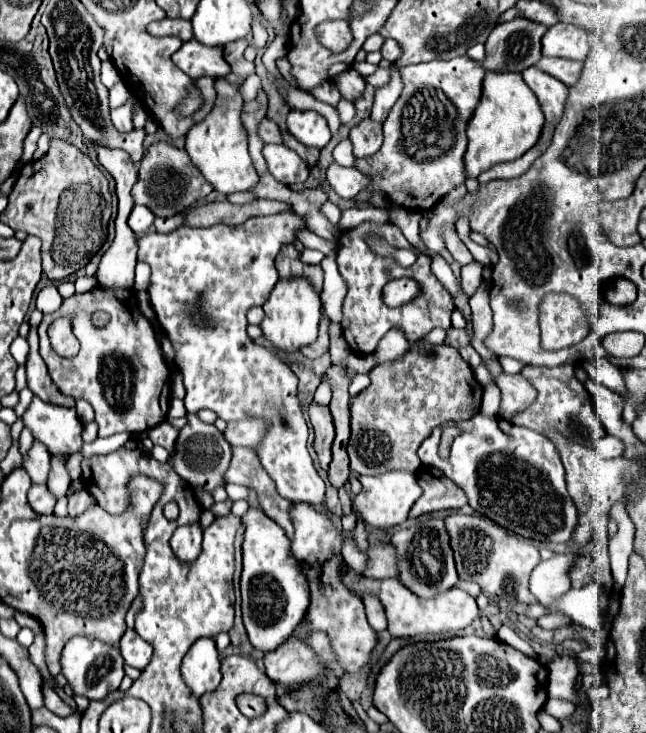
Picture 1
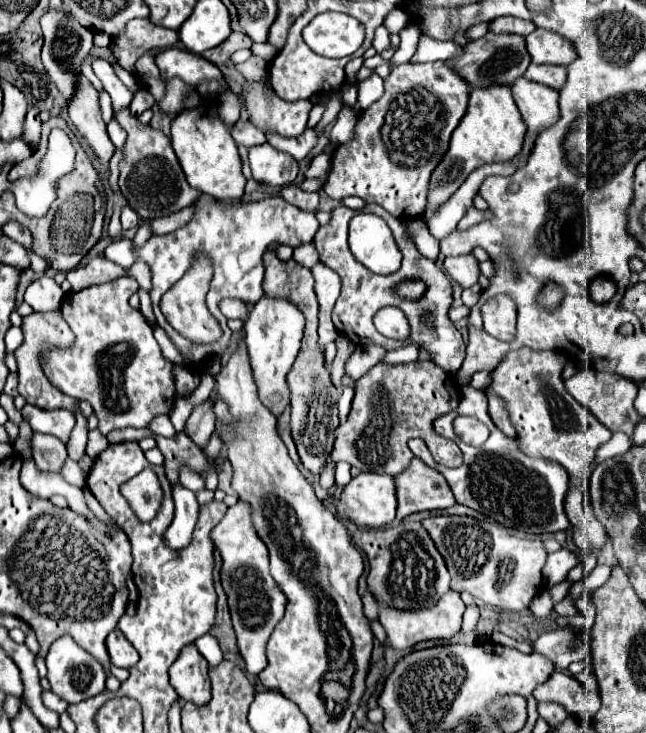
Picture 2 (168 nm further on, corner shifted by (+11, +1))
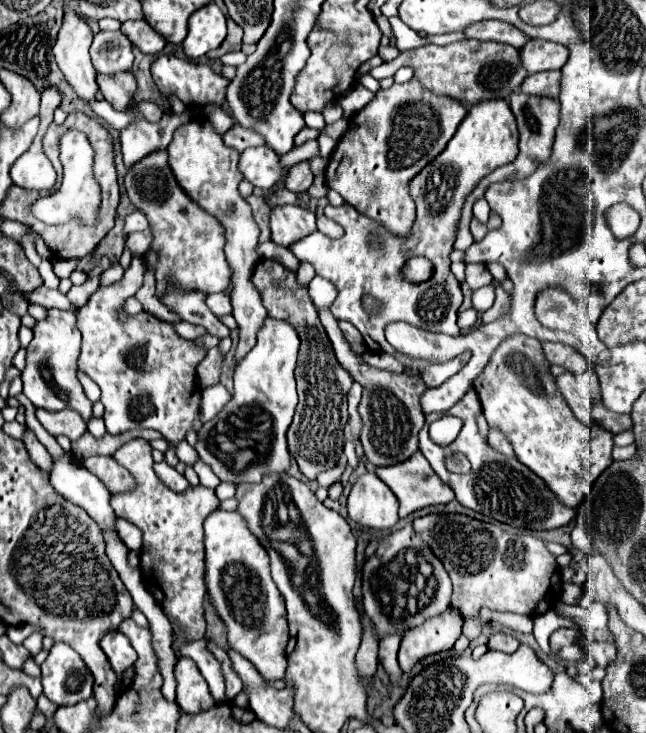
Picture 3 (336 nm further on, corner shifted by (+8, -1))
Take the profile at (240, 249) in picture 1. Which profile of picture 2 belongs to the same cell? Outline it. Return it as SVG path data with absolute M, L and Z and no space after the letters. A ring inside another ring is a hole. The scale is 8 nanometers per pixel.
M265 198L259 202L251 204L233 204L233 206L223 206L223 202L207 202L201 204L195 218L183 226L181 230L175 230L173 234L165 236L151 236L143 246L135 246L131 238L121 238L111 242L105 248L107 260L119 264L119 266L133 266L135 260L143 260L151 268L153 276L153 288L151 288L151 302L153 302L153 314L157 318L157 324L167 332L175 348L187 358L187 364L193 368L203 368L207 364L207 358L213 356L223 356L227 352L229 340L231 340L231 330L227 326L227 318L219 310L219 302L223 298L237 298L243 300L245 304L255 304L265 292L263 292L263 254L265 250L273 244L287 244L291 248L297 248L303 242L313 240L313 236L319 230L319 222L315 214L303 212L297 206L285 202L283 198ZM205 256L211 266L213 266L213 280L211 280L211 290L207 294L207 306L211 314L219 320L223 328L223 338L219 338L213 344L207 346L197 346L177 334L165 320L165 316L159 310L159 300L161 296L185 276L185 272L193 266L193 262Z

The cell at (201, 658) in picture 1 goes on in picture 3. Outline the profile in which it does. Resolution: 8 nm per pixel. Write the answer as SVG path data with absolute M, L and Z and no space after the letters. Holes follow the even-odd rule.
M178 658L176 662L176 702L186 714L198 714L214 706L214 698L208 692L208 684L204 684L204 676L200 676L200 670L192 660Z

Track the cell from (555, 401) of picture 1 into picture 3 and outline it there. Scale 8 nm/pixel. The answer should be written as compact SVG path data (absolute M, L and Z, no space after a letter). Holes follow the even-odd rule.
M524 334L508 336L508 340L500 342L500 348L496 348L474 384L488 424L504 432L516 458L536 472L564 506L578 508L594 480L590 474L592 430L576 420L562 400L540 342Z

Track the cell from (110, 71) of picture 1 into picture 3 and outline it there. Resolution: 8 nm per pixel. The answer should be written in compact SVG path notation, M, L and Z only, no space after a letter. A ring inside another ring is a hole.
M100 30L90 46L92 64L102 74L116 74L132 68L132 42L120 32Z

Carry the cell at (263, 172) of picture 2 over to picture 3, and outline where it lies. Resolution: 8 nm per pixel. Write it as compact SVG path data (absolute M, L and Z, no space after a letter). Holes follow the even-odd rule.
M268 146L246 148L240 154L238 168L252 186L258 186L262 190L272 188L284 176L278 154L274 150L270 150Z

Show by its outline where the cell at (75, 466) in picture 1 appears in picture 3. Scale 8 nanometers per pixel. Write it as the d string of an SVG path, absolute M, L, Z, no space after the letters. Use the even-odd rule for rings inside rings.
M48 310L48 318L38 322L34 328L34 338L28 346L26 368L22 370L24 394L36 408L58 412L72 408L80 412L84 420L92 416L92 402L86 398L82 384L76 378L76 360L80 354L80 330L76 328L76 316L64 310Z

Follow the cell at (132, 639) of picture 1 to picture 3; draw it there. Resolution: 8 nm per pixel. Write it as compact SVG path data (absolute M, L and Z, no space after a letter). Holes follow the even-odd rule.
M118 630L104 634L102 640L100 640L100 648L104 650L104 654L106 654L112 670L118 676L126 668L130 668L136 662L136 658L138 658L136 652L134 652L134 648L132 648L132 644L130 644L130 640L122 632L118 632Z

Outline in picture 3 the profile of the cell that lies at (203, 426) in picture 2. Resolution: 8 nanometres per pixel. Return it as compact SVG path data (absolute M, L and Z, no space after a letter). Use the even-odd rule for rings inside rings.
M208 386L202 390L202 404L200 404L200 422L212 420L228 402L230 402L230 392L222 386Z

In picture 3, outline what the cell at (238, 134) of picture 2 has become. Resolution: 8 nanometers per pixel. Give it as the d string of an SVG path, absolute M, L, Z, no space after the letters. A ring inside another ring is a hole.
M234 124L228 132L224 132L222 140L224 140L226 146L230 146L230 148L234 148L238 152L244 152L250 146L262 146L264 144L264 138L260 134L256 134L254 130L242 128L238 124Z

